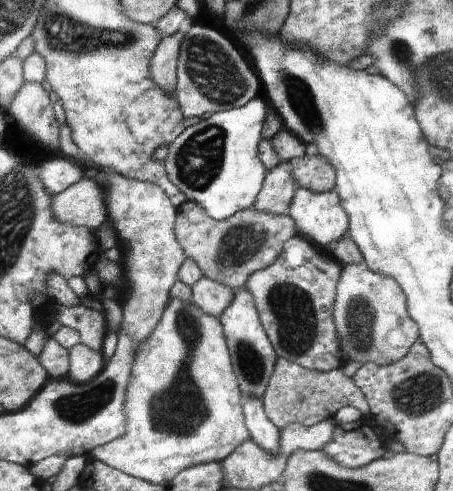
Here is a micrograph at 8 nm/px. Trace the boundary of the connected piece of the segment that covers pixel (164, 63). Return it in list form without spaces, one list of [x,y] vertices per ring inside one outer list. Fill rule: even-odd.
[[[186,26],[172,36],[162,37],[156,46],[155,55],[152,56],[152,80],[166,94],[172,94],[176,90],[178,55],[185,32]]]

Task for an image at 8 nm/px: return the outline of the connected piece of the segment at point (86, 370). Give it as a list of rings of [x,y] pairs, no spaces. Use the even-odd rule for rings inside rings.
[[[75,344],[69,352],[71,366],[68,378],[77,383],[92,380],[104,368],[106,360],[101,351],[90,350],[86,344]]]

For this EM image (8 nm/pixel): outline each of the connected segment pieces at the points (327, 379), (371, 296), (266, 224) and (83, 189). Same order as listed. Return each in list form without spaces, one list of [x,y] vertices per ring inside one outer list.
[[[279,357],[261,400],[270,422],[279,431],[286,428],[288,424],[312,426],[333,417],[337,410],[345,406],[353,406],[365,413],[369,407],[360,388],[354,384],[352,377],[344,374],[342,369],[316,372],[316,370],[308,370],[299,364]]]
[[[364,260],[360,264],[348,264],[342,269],[336,286],[334,324],[338,340],[340,340],[340,350],[346,363],[368,364],[368,362],[374,362],[378,366],[386,366],[386,364],[398,362],[408,354],[412,344],[420,338],[417,324],[408,314],[407,300],[402,288],[390,276],[370,270]]]
[[[192,201],[183,202],[176,213],[176,238],[187,258],[200,266],[203,276],[236,290],[246,284],[251,274],[276,262],[284,242],[298,234],[296,222],[285,214],[258,212],[254,206],[232,214],[226,220],[214,220],[204,208]]]
[[[93,173],[82,177],[66,190],[52,195],[52,214],[62,224],[98,229],[106,220],[106,194],[100,177]]]

